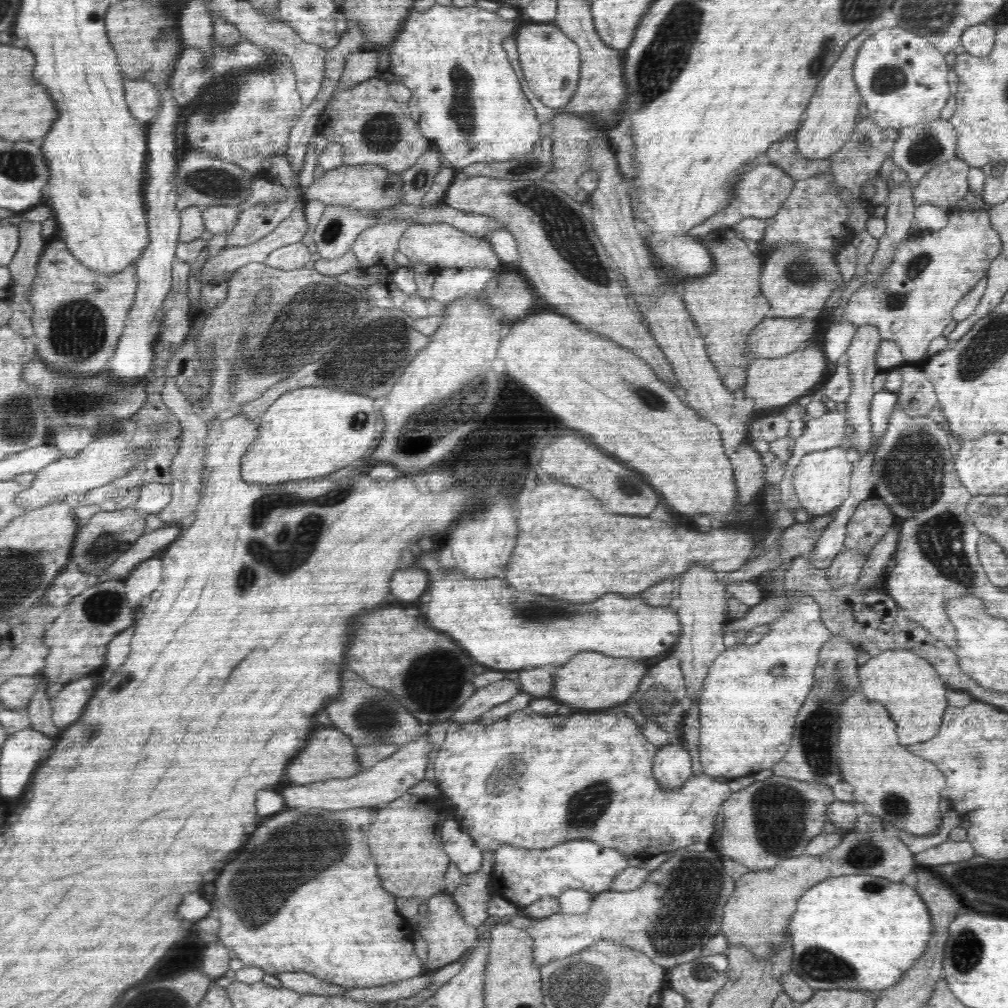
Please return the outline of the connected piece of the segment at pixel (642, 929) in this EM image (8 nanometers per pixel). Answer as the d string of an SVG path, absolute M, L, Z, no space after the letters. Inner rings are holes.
M715 850L696 852L682 851L670 857L656 870L650 871L648 882L628 892L606 891L594 895L590 910L582 914L556 913L549 917L533 919L525 931L533 940L533 959L536 967L544 967L550 962L582 952L594 942L610 940L640 950L649 956L652 963L670 970L683 963L693 962L701 956L704 945L716 933L721 932L722 908L735 889L734 879L724 874L724 866Z

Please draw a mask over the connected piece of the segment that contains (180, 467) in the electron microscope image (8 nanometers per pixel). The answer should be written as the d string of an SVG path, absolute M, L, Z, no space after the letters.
M166 377L166 382L163 384L161 395L162 402L172 411L172 414L179 420L181 424L182 434L180 446L172 459L170 467L173 488L171 492L171 501L164 507L158 516L165 524L181 524L185 525L192 516L195 506L188 504L192 500L198 498L198 490L200 490L200 472L204 470L204 440L206 440L206 430L208 424L202 420L202 416L192 408L192 404L184 397L182 391L176 385L176 379Z

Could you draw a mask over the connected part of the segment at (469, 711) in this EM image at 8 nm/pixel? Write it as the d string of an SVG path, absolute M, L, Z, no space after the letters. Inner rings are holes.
M502 679L491 686L478 689L451 718L451 723L472 723L482 714L489 712L494 706L508 702L520 693L520 683L517 680Z

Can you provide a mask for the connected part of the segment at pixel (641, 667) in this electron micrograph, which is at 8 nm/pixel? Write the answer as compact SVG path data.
M582 651L561 665L561 668L558 668L556 674L553 675L553 690L550 698L561 705L574 706L574 710L576 708L596 710L596 708L610 708L610 706L620 704L620 702L631 702L633 695L637 693L641 678L645 676L646 670L648 670L646 664L638 662L638 660L644 659L614 658L599 652Z

